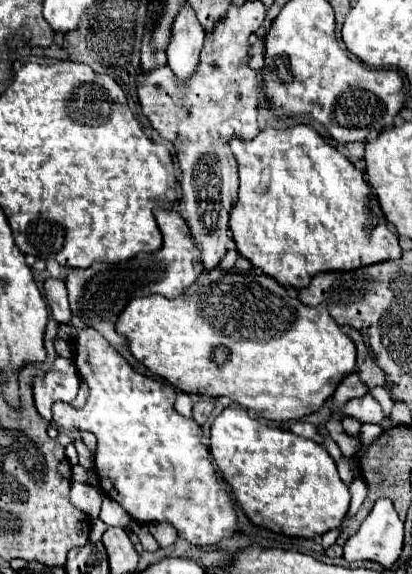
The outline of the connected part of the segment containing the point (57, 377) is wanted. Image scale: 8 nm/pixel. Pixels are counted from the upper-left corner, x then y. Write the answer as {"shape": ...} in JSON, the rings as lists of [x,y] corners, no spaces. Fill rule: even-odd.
{"shape":[[[58,357],[54,361],[54,369],[46,371],[44,375],[34,377],[34,403],[38,413],[52,421],[52,403],[66,401],[70,403],[78,395],[80,379],[76,373],[76,365],[72,359]]]}

